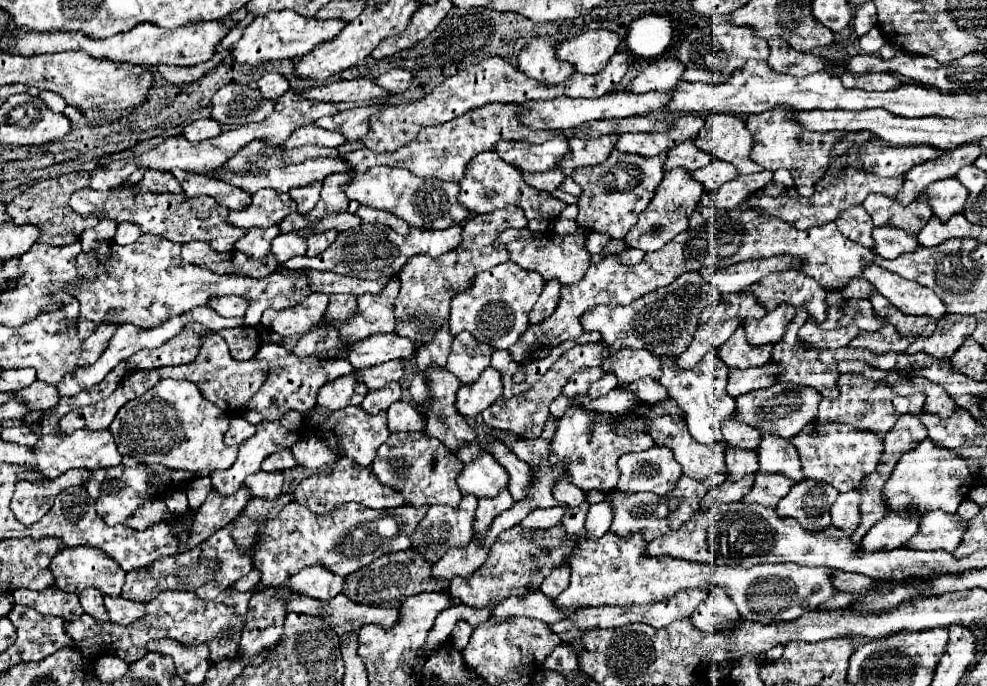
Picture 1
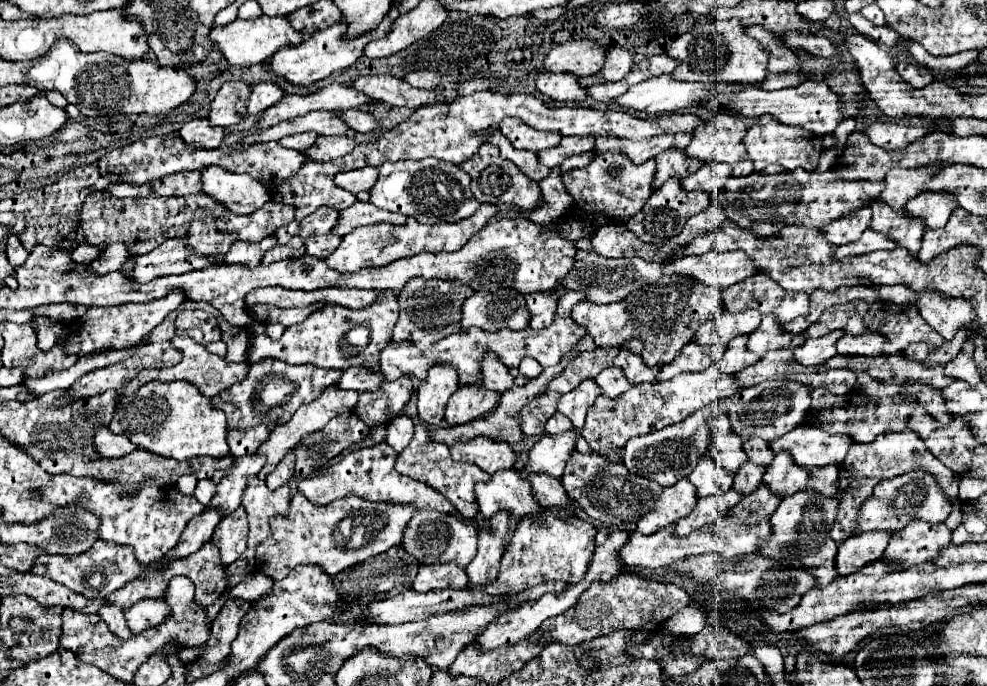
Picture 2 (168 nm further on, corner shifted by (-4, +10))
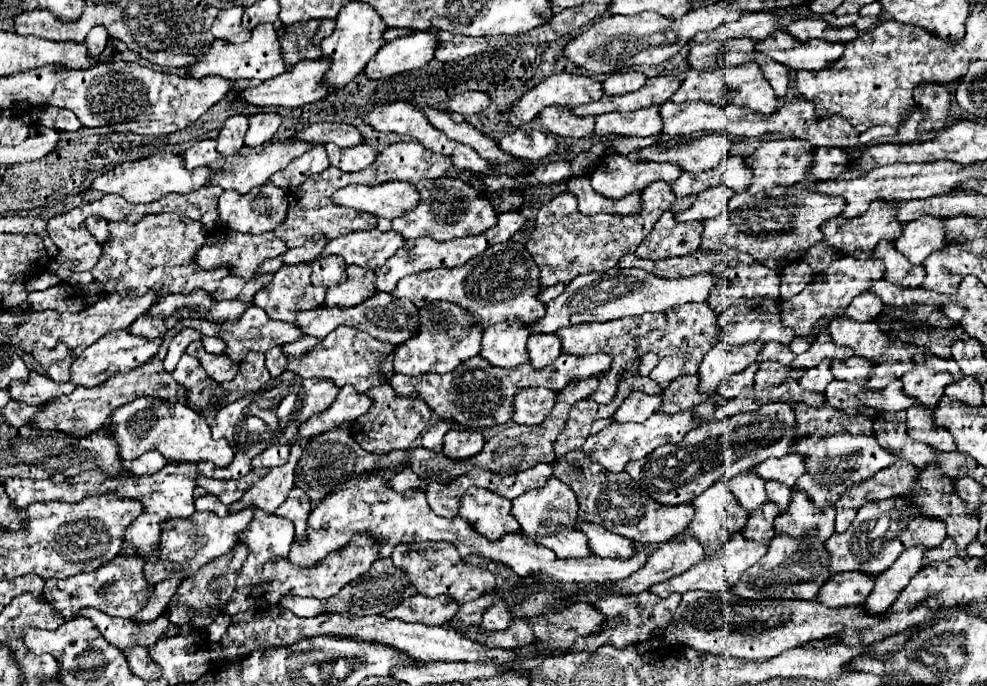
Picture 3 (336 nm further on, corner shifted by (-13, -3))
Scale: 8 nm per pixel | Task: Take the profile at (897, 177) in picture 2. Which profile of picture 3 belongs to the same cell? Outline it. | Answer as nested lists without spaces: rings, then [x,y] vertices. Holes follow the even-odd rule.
[[[873,200],[869,210],[857,218],[843,218],[843,216],[837,216],[837,218],[831,218],[823,224],[823,234],[827,240],[827,244],[831,244],[833,248],[839,248],[843,250],[847,256],[855,256],[855,258],[867,258],[871,256],[871,252],[875,250],[875,244],[883,238],[887,240],[897,240],[901,236],[901,230],[903,230],[903,222],[897,220],[895,212],[897,212],[897,206],[899,202],[885,202],[885,200]]]

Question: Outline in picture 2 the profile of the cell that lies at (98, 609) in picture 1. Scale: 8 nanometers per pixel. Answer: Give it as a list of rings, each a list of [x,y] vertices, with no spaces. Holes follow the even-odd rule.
[[[104,605],[98,615],[102,617],[102,621],[110,627],[110,631],[114,631],[114,635],[118,635],[120,639],[130,639],[130,629],[126,627],[126,619],[124,619],[124,613],[120,607],[116,605]]]

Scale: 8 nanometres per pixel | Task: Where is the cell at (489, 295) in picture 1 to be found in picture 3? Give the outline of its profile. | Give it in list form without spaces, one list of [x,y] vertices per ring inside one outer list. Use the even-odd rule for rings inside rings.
[[[505,320],[483,330],[481,356],[495,366],[513,368],[527,362],[527,324],[521,320]]]

